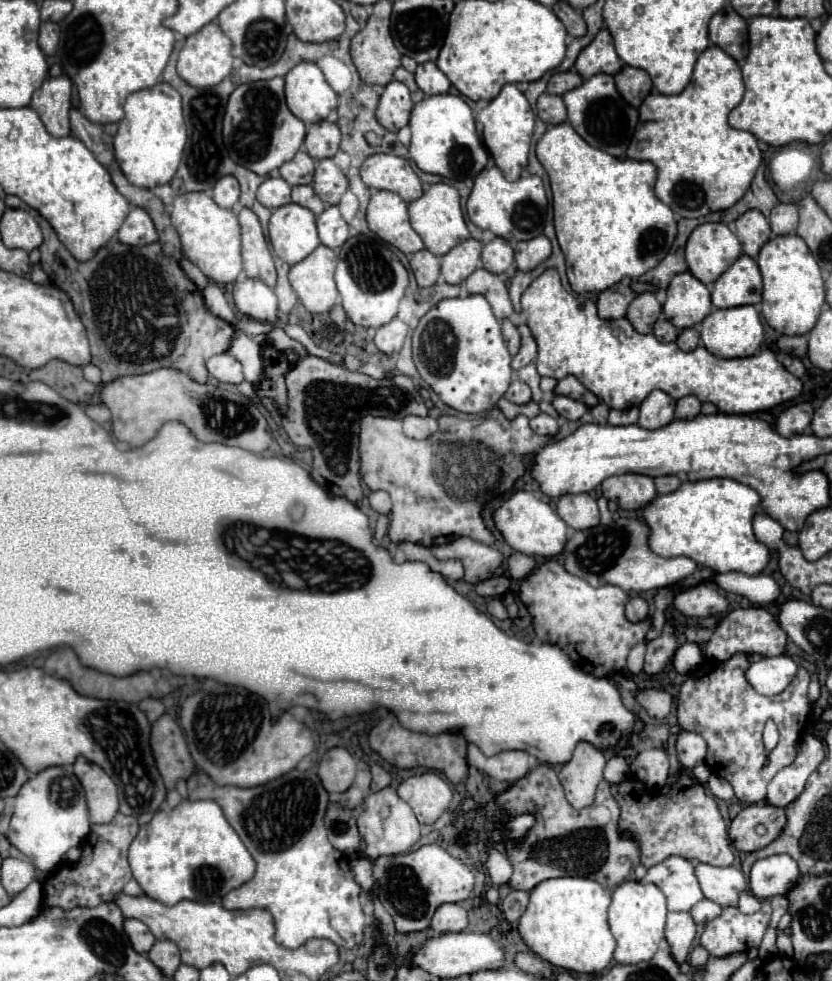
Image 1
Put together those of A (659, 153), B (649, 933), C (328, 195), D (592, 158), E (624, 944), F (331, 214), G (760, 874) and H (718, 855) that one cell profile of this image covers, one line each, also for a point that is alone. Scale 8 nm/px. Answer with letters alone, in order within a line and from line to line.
A
B E
C
D
F
G
H

